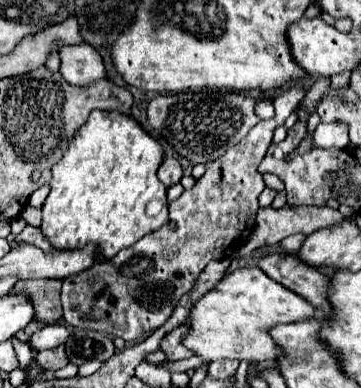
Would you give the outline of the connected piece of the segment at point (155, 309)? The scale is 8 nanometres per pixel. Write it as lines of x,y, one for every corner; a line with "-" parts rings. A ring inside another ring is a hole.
293,85
279,93
273,99
275,117
259,121
241,143
225,151
223,157
207,163
205,175
191,189
185,189
179,199
169,203
169,221
161,229
121,249
113,259
97,263
81,275
63,279
61,305
67,325
97,329
131,343
169,319
181,295
193,287
211,259
235,255
253,231
259,209
257,197
265,189
257,167
273,143
273,131
301,105
307,91
307,85

